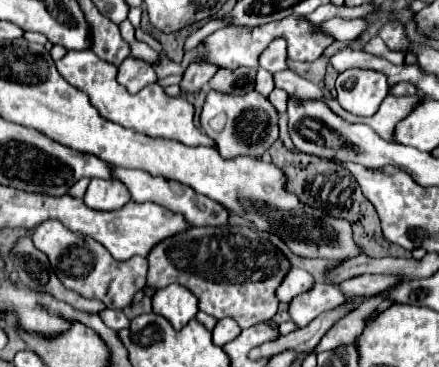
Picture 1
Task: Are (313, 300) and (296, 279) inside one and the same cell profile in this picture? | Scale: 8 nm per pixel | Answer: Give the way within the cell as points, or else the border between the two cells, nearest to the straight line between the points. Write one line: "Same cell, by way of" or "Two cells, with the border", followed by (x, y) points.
Two cells, with the border (290, 319), (289, 306), (291, 300), (294, 300), (298, 295), (302, 295), (302, 293), (310, 291), (315, 282)

